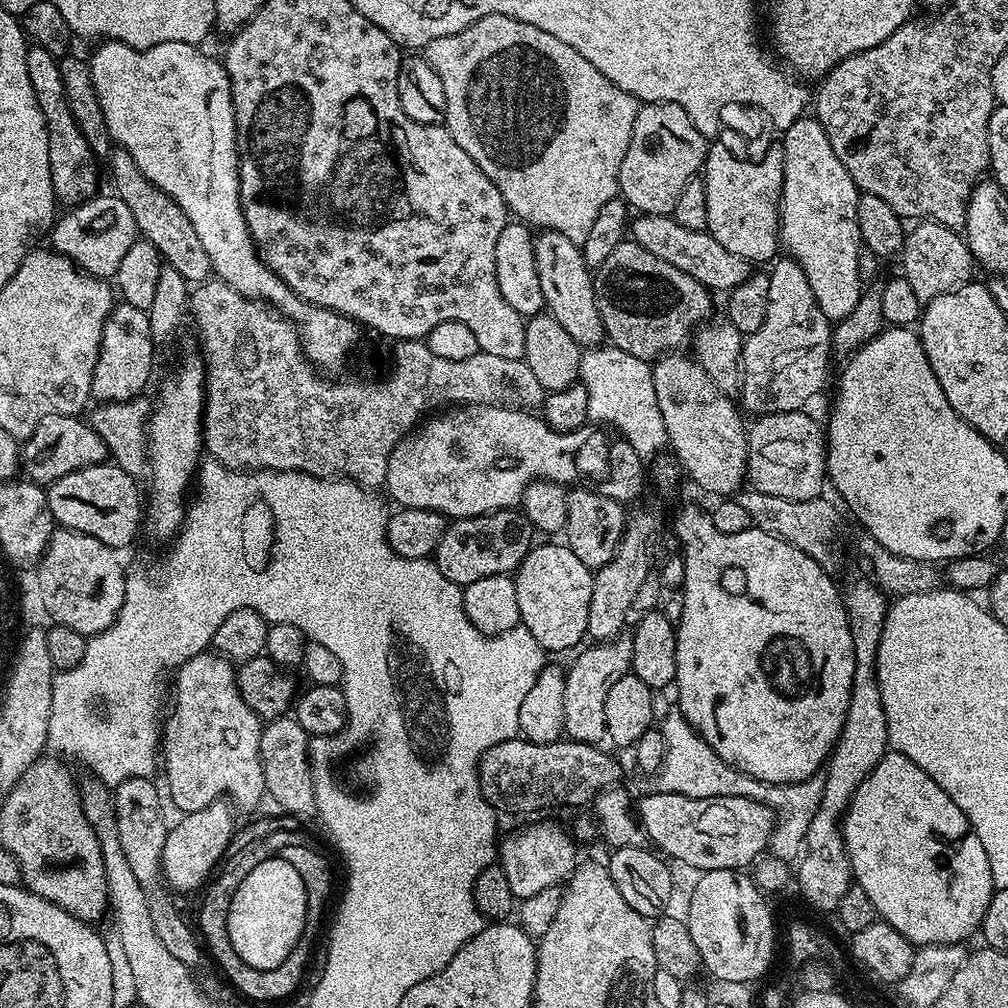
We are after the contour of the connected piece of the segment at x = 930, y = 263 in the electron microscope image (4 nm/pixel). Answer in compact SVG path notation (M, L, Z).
M924 218L921 221L913 232L911 229L904 237L902 275L906 282L910 282L910 287L914 294L918 294L920 301L927 302L940 292L948 292L957 284L969 283L973 279L974 261L967 239L957 229L956 233L954 229L939 224L941 221L936 218Z

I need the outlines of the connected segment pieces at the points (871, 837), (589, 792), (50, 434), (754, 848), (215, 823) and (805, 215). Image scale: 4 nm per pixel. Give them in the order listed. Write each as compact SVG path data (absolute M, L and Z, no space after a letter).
M889 750L878 762L878 766L874 766L872 773L865 778L862 786L858 786L858 790L852 795L848 810L844 813L842 827L844 829L844 848L848 851L848 857L852 863L852 875L855 883L862 890L866 890L870 902L874 902L877 917L883 923L889 924L900 936L905 936L913 946L959 944L967 941L967 936L975 928L977 931L983 925L984 915L990 906L994 891L990 874L990 858L986 858L986 850L982 850L982 842L978 842L978 834L974 834L966 814L962 814L962 810L958 810L958 806L954 806L954 798L950 798L950 794L946 794L946 790L942 790L942 786L938 786L938 782L934 782L934 778L930 778L930 774L926 774L926 770L922 770L922 766L914 766L914 762L910 762L910 758L906 758L906 754L898 754Z
M513 738L510 740L503 740L498 742L494 746L490 746L490 750L486 750L480 758L478 765L478 771L480 773L480 793L484 796L484 800L491 808L496 809L497 813L504 814L504 812L536 812L539 808L552 808L555 804L564 804L572 795L575 794L578 799L589 801L592 797L595 797L597 792L603 792L604 789L610 788L621 783L620 780L620 764L614 757L610 756L606 752L601 751L602 748L594 744L580 744L576 740L569 740L567 738L561 738L550 742L549 744L535 744L529 740L523 738Z
M46 414L22 444L23 471L27 479L41 486L53 484L55 480L66 474L74 474L74 470L103 464L109 456L104 439L93 430L87 419L80 416Z
M653 792L638 802L638 819L647 839L663 855L668 854L669 859L694 866L701 872L745 869L769 847L773 839L778 818L772 808L756 799L718 796L706 800L677 792Z
M217 802L197 812L181 815L181 820L169 827L165 850L161 854L162 876L169 889L192 892L195 888L203 889L209 883L214 869L225 859L234 835L231 811L233 809L227 803Z
M805 114L792 125L783 129L782 147L784 150L784 190L780 197L780 238L779 243L788 247L787 255L797 260L810 281L810 290L814 290L814 298L826 314L830 322L845 320L860 301L862 273L859 266L862 241L856 207L860 197L852 175L838 162L838 154L834 154L834 146L830 146L830 138L819 120Z

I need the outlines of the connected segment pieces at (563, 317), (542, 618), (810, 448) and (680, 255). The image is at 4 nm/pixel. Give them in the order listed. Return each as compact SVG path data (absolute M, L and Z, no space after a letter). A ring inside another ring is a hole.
M541 231L535 237L536 269L544 295L547 315L553 316L570 334L570 338L581 346L596 346L605 339L604 324L596 309L596 281L593 269L584 261L581 245L570 242L557 232Z
M560 542L560 544L540 544L529 547L528 553L524 556L524 560L519 568L514 573L516 581L516 589L518 590L518 614L520 615L520 624L527 632L534 638L534 642L538 642L538 646L544 649L545 653L552 654L552 652L564 652L567 648L572 648L580 639L585 639L588 636L588 615L590 614L590 594L592 593L592 577L594 575L593 569L586 566L586 562L581 560L574 554L574 550L570 550L567 543Z
M794 411L784 413L770 413L768 415L761 415L756 425L747 429L748 433L748 475L747 479L750 481L751 487L760 491L762 494L777 495L778 498L794 499L794 500L806 500L819 497L824 491L824 484L826 488L826 432L820 424L812 416L807 416L807 411Z
M637 215L631 221L630 236L652 254L658 254L658 258L664 262L670 262L670 266L678 266L682 274L690 274L690 278L702 282L702 286L709 290L737 288L754 272L749 260L738 254L730 254L730 250L719 244L708 231L686 230L686 226L678 226L678 222L671 216Z

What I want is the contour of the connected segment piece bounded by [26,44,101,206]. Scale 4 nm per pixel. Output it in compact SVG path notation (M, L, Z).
M32 44L26 54L26 71L30 73L30 86L34 86L34 98L38 98L38 106L46 122L50 146L50 178L57 201L64 206L75 206L95 199L101 191L101 161L90 142L86 142L78 122L70 114L70 106L66 102L66 86L62 86L59 59L50 54L50 50L42 50L42 46Z

